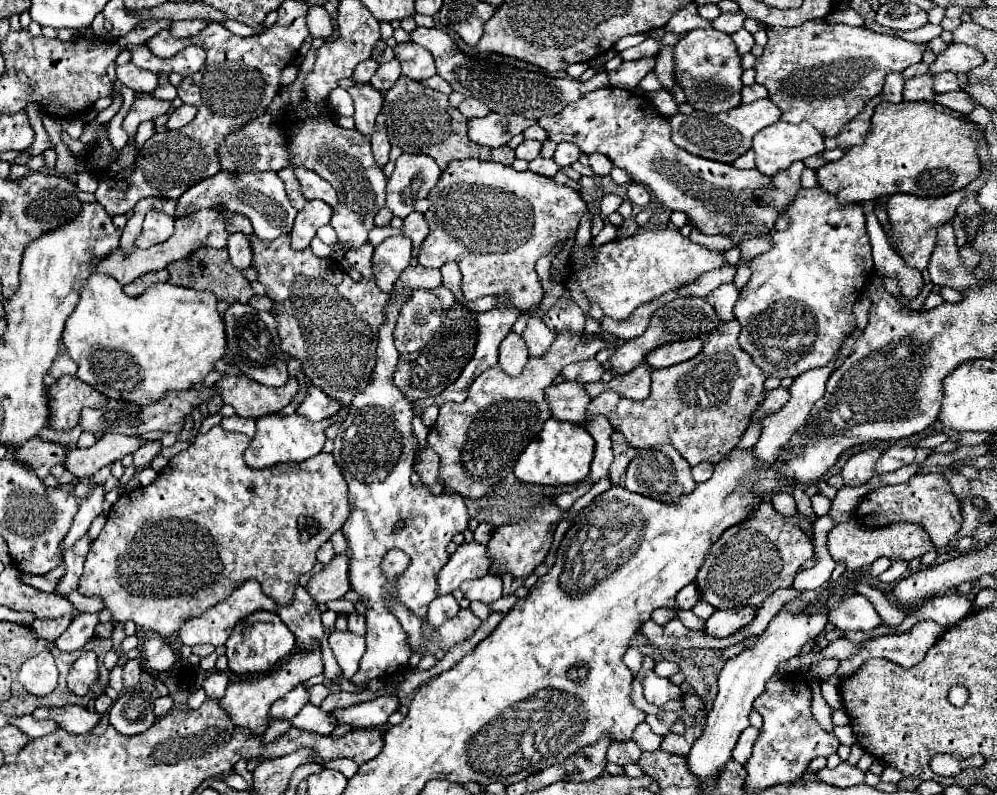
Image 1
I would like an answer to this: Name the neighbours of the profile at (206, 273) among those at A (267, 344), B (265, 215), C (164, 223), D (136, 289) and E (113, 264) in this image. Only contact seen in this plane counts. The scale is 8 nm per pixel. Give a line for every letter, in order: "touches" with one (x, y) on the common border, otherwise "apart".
A: touches (232, 304)
B: apart
C: apart
D: touches (168, 273)
E: touches (194, 251)

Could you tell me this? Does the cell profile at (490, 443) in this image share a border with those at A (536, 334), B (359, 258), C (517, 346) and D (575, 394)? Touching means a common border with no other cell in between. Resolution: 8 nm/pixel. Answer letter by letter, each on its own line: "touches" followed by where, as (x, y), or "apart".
A: touches (547, 351)
B: apart
C: touches (508, 374)
D: touches (546, 400)

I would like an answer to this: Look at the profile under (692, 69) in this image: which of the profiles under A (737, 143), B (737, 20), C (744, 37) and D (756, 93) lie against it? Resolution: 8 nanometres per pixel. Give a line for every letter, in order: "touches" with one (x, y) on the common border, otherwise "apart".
A: touches (717, 112)
B: touches (721, 31)
C: touches (735, 46)
D: touches (740, 94)

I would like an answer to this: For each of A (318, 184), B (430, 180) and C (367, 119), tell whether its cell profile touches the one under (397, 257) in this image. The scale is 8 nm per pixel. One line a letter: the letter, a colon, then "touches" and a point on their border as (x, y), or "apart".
A: apart
B: apart
C: apart

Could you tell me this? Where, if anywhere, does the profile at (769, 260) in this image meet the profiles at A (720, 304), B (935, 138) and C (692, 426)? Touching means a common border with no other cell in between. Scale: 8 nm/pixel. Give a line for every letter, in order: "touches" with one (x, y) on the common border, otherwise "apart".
A: touches (734, 305)
B: touches (837, 197)
C: touches (746, 351)

